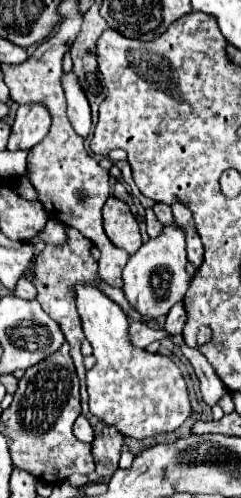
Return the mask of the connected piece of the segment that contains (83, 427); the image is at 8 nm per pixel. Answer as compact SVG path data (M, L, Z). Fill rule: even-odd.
M80 415L76 419L76 423L74 423L74 435L76 435L76 439L80 439L84 443L92 443L94 441L94 431L92 431L92 427L90 427L90 423L88 423L88 419L84 415Z

